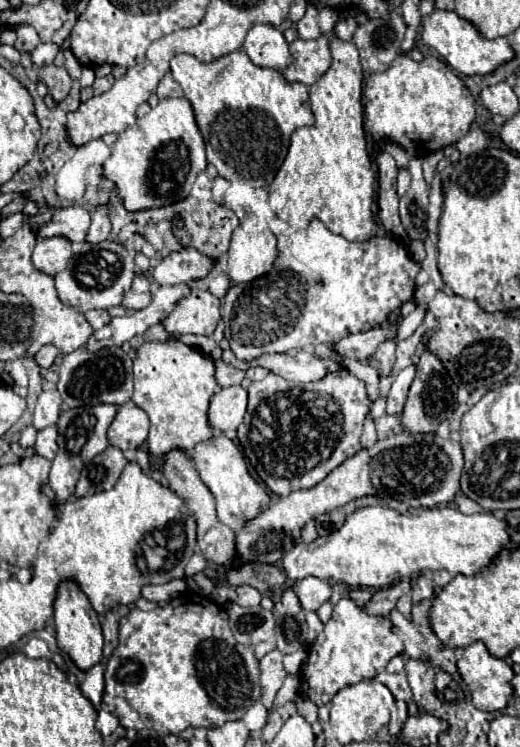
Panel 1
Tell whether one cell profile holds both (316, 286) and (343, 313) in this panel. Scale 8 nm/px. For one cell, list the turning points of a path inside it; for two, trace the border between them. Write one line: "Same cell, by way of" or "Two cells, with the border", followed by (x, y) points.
Same cell, by way of (331, 302)

